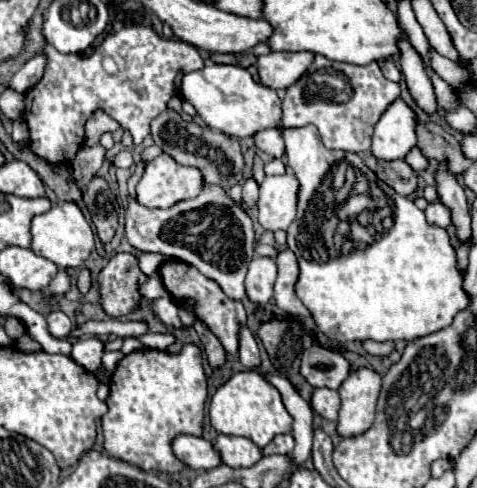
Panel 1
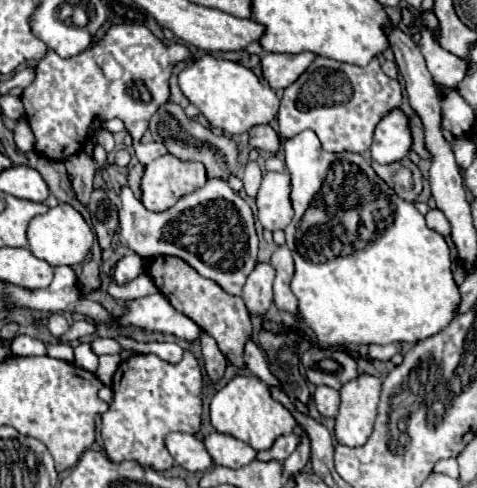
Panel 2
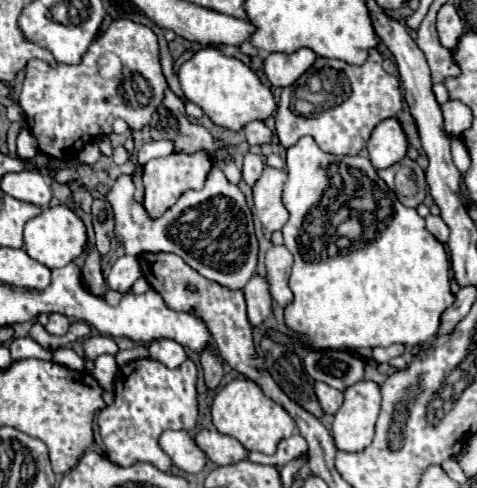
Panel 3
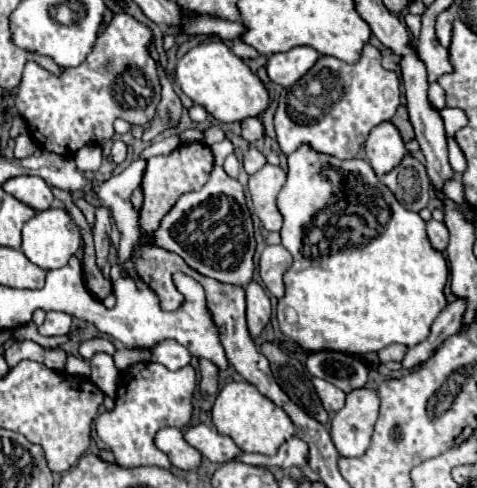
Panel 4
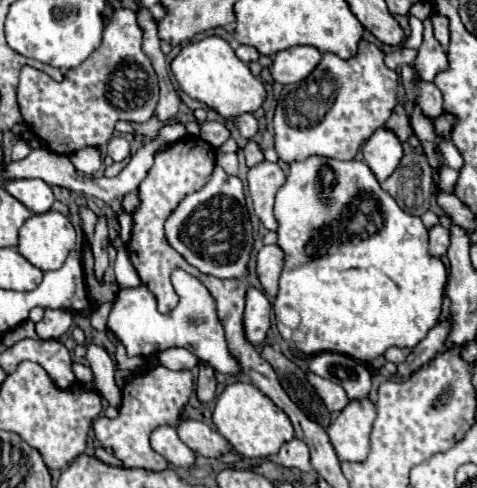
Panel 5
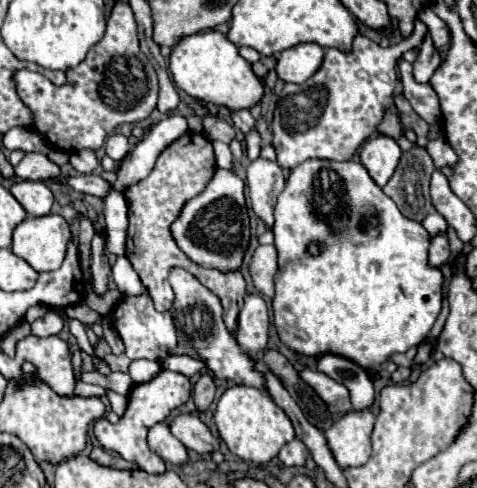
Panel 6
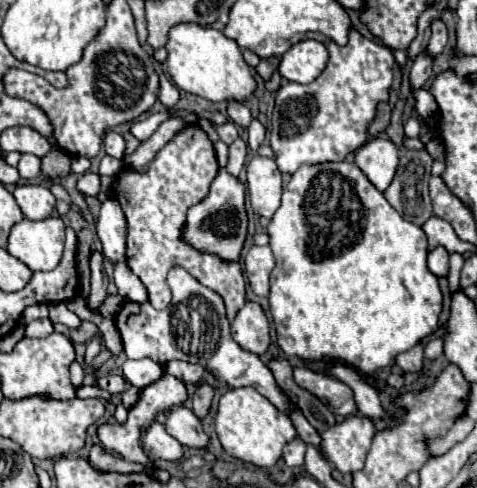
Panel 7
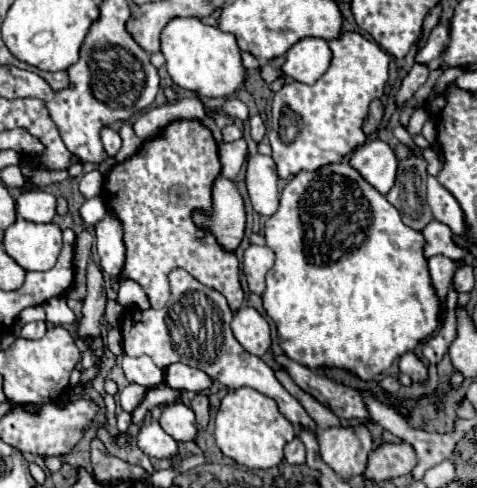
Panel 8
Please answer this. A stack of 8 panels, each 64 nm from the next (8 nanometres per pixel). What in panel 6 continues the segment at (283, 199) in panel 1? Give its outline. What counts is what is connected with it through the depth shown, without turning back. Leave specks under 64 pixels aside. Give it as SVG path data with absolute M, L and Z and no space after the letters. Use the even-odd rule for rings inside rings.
M258 158L248 166L248 190L254 214L272 228L274 224L274 206L278 194L284 190L284 174L276 162Z

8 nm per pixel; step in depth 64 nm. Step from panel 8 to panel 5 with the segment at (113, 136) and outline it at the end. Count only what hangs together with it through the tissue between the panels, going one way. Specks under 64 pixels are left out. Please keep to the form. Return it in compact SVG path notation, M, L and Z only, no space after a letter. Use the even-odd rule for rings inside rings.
M116 136L116 138L112 138L112 140L108 142L108 156L110 156L114 162L122 162L128 154L130 154L130 144L128 144L124 138Z

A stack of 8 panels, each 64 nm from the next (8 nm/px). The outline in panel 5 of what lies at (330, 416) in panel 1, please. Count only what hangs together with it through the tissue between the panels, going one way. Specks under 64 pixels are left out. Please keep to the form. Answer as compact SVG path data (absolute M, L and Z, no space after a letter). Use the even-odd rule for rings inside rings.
M312 372L308 374L308 380L316 388L316 392L322 398L322 402L326 404L328 412L340 412L348 404L348 396L346 396L342 386L338 386L338 384L334 384L330 380L324 380L324 378L320 378L320 376L312 374Z

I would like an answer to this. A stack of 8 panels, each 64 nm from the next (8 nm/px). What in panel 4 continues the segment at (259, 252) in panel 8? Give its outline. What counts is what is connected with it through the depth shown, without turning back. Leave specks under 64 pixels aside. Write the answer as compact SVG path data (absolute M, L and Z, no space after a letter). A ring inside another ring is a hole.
M266 246L260 256L260 276L266 290L278 300L284 296L284 272L292 266L292 256L284 246Z

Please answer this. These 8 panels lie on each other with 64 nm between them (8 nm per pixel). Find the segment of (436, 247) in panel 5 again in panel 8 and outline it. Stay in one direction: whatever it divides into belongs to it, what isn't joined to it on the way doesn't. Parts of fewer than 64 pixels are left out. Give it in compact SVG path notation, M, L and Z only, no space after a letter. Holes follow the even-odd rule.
M438 254L438 256L428 258L428 268L430 268L430 276L432 276L432 282L436 286L436 292L438 292L440 300L446 300L448 284L452 280L454 272L456 272L456 264L450 258Z

